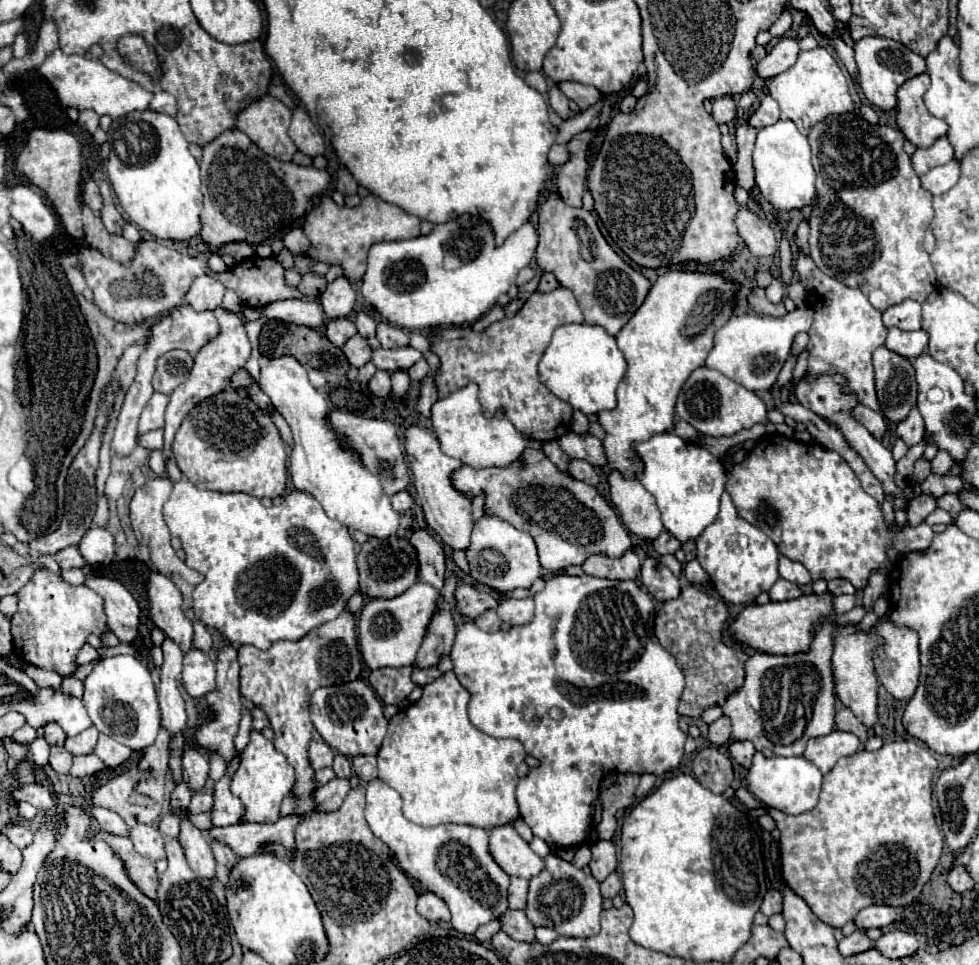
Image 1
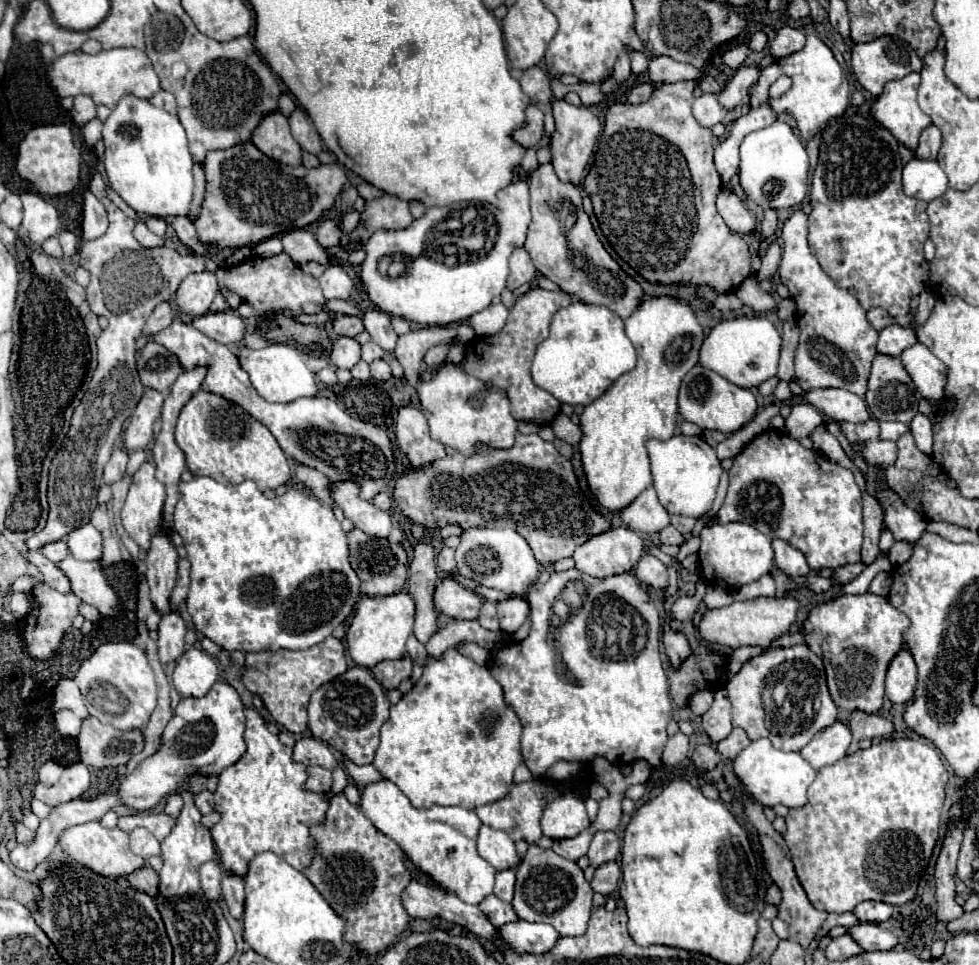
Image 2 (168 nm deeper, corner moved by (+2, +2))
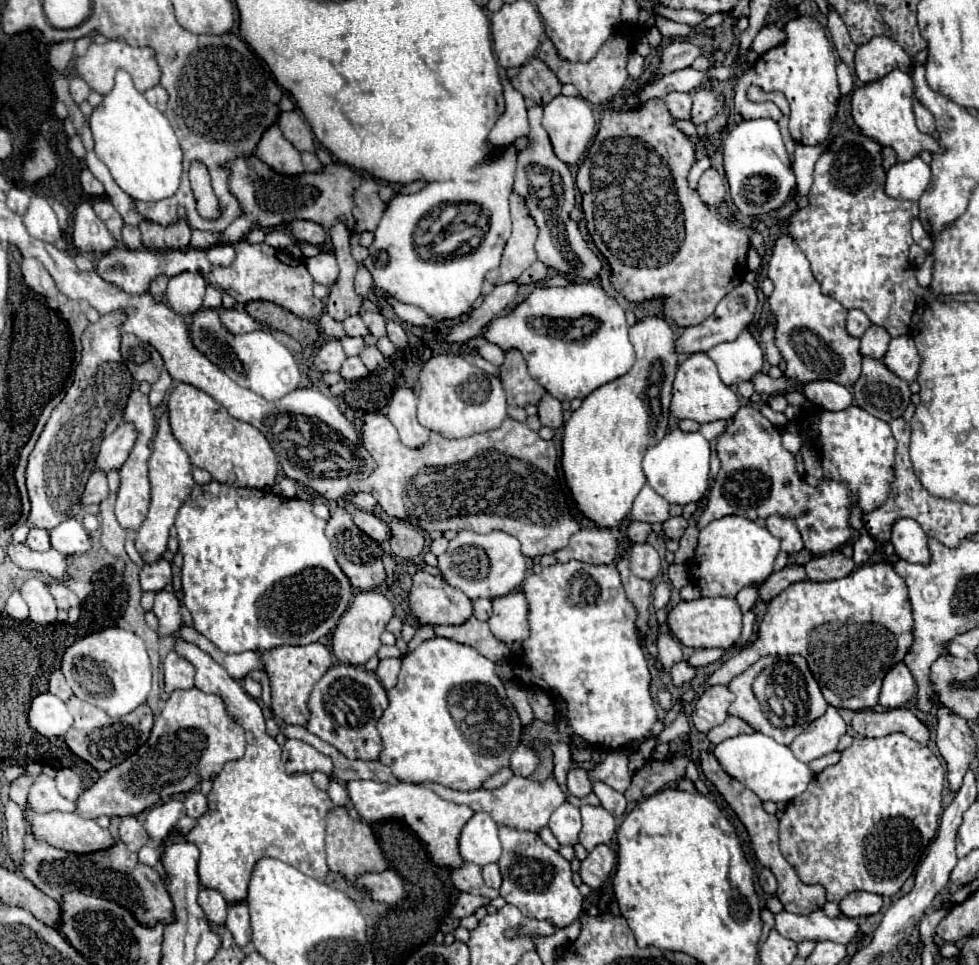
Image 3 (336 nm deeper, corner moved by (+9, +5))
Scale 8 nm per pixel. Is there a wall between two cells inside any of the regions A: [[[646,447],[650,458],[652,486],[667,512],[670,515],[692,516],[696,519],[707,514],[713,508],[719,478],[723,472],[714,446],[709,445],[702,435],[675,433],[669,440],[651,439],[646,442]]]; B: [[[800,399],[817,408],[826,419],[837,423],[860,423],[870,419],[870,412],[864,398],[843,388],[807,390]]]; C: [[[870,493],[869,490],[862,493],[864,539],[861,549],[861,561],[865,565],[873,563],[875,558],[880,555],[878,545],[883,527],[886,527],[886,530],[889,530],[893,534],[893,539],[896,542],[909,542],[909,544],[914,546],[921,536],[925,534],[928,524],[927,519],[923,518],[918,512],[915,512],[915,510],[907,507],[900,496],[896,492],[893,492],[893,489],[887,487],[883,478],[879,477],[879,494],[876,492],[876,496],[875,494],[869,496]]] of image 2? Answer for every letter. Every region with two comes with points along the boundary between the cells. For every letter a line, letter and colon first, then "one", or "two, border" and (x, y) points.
A: one
B: one
C: two, border (876, 495), (882, 509), (884, 526)

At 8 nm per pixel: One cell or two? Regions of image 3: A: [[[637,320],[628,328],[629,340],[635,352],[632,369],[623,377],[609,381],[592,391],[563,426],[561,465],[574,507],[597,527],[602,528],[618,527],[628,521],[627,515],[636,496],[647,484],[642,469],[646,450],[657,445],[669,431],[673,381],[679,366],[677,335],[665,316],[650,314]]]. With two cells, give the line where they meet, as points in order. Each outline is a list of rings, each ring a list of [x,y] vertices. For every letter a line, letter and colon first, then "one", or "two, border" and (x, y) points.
A: one

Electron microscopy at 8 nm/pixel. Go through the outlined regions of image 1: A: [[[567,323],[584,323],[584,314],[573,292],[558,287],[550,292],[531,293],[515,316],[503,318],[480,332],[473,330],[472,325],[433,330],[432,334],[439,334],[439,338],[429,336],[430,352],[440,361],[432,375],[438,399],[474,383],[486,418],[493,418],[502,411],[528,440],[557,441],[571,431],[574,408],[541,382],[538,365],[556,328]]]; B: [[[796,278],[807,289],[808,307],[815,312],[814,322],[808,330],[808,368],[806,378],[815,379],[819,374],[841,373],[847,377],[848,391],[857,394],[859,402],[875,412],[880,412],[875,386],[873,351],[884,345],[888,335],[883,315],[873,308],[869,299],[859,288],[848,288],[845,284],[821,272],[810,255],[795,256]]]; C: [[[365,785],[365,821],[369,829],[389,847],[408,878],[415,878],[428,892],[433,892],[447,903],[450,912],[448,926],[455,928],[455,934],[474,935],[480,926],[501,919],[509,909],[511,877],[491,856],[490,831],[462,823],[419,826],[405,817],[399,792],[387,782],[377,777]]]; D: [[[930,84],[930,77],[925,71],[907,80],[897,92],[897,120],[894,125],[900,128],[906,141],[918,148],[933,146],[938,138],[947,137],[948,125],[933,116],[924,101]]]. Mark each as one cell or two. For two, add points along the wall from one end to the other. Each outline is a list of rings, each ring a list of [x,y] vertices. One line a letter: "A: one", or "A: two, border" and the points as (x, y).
A: one
B: one
C: one
D: one

